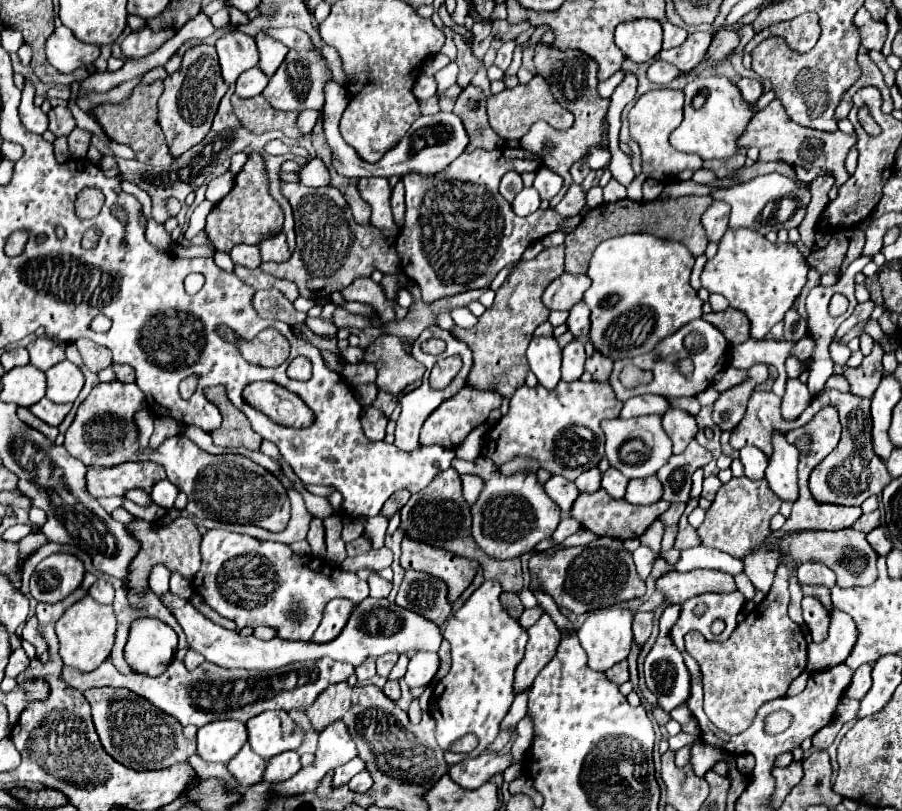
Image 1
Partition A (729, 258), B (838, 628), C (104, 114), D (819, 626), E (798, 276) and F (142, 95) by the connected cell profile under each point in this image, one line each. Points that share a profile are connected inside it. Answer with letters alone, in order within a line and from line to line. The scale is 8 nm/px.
A E
B
C F
D

